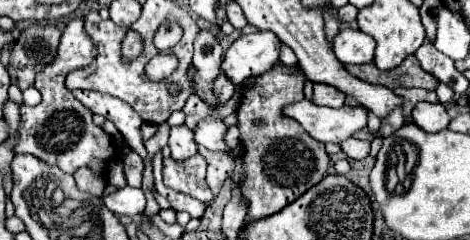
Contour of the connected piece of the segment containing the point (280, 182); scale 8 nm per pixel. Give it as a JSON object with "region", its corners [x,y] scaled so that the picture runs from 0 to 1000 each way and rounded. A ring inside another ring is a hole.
{"region":[[[632,271],[602,279],[598,296],[568,296],[543,338],[543,363],[517,396],[500,463],[504,538],[513,554],[509,579],[521,629],[513,804],[530,854],[530,913],[555,913],[598,879],[696,729],[704,663],[691,604],[657,571],[640,521],[632,521],[632,504],[602,479],[602,454],[615,429],[649,413],[645,363],[649,304]],[[543,496],[555,496],[564,521],[543,529]]]}

